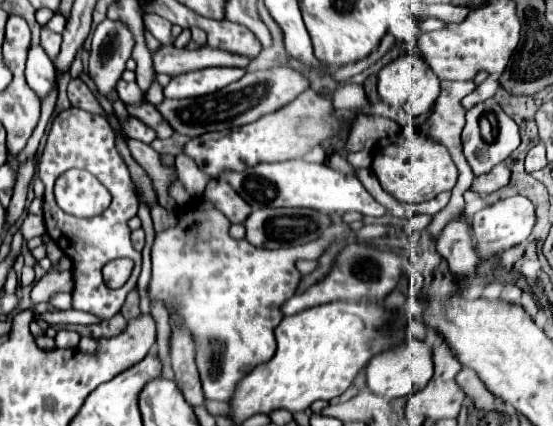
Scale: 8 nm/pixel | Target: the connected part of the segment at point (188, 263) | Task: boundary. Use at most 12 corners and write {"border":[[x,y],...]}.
{"border":[[205,201],[155,237],[151,299],[179,299],[207,399],[275,353],[295,261],[231,239]]}

